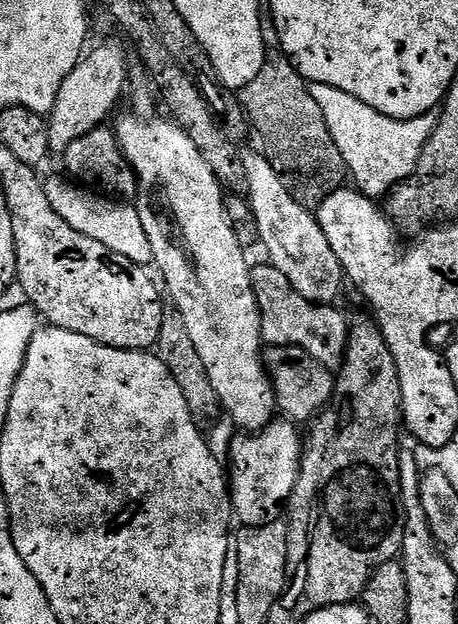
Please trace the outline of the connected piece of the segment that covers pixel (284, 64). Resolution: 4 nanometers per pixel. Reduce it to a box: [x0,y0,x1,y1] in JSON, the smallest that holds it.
[239,53,347,209]

